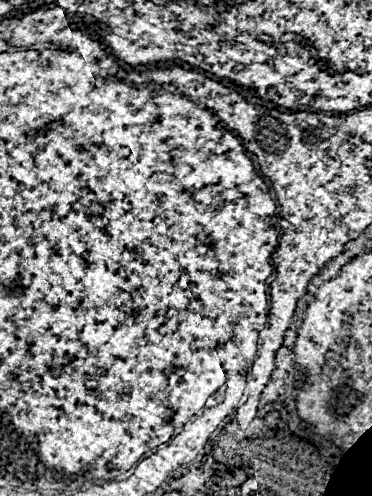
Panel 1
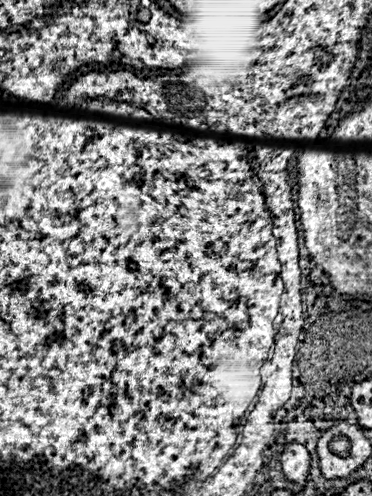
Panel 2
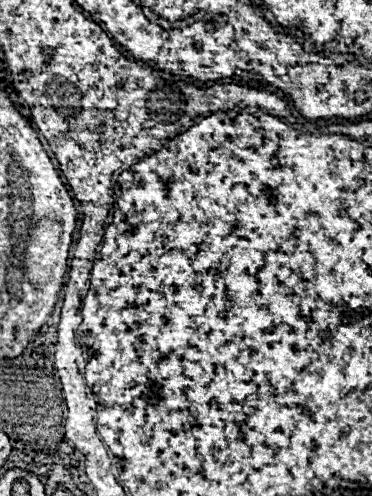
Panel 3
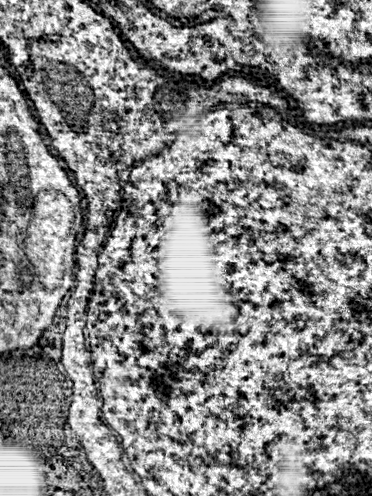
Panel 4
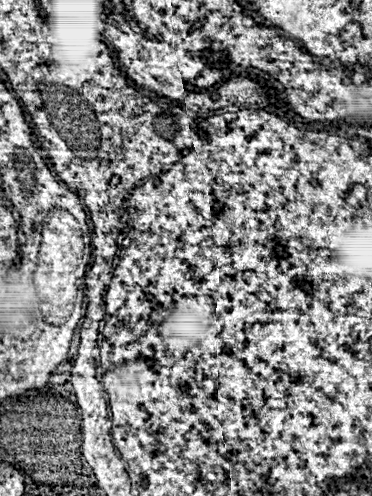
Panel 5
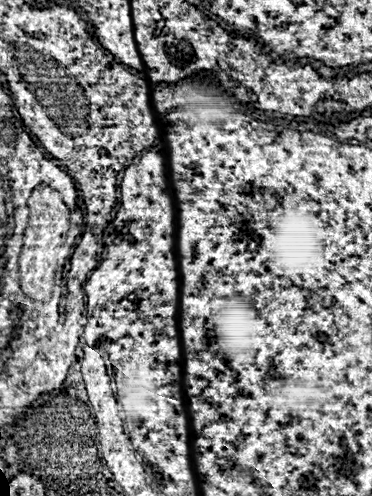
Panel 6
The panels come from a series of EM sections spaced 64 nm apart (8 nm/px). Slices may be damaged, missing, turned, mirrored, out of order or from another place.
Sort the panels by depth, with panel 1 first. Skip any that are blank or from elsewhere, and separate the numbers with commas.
1, 2, 3, 4, 5, 6

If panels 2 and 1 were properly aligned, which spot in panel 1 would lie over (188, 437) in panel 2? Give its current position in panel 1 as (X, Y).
(95, 440)

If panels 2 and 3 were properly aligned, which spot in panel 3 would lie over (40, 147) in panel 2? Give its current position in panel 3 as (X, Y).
(321, 196)

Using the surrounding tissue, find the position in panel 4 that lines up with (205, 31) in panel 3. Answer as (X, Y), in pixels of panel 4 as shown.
(214, 24)

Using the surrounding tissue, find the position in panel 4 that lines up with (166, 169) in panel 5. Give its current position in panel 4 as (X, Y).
(166, 149)

